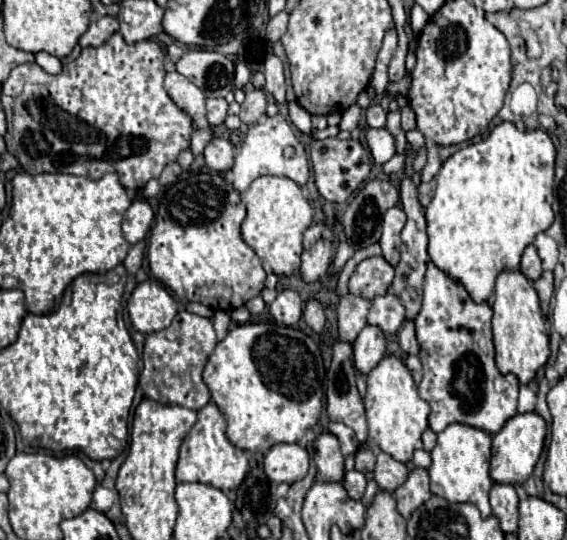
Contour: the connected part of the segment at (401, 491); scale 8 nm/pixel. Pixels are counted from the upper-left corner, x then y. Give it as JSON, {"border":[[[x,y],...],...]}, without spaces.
{"border":[[[414,469],[408,475],[408,481],[394,491],[396,507],[404,519],[408,519],[422,503],[430,499],[430,485],[428,485],[428,471],[426,469]]]}

